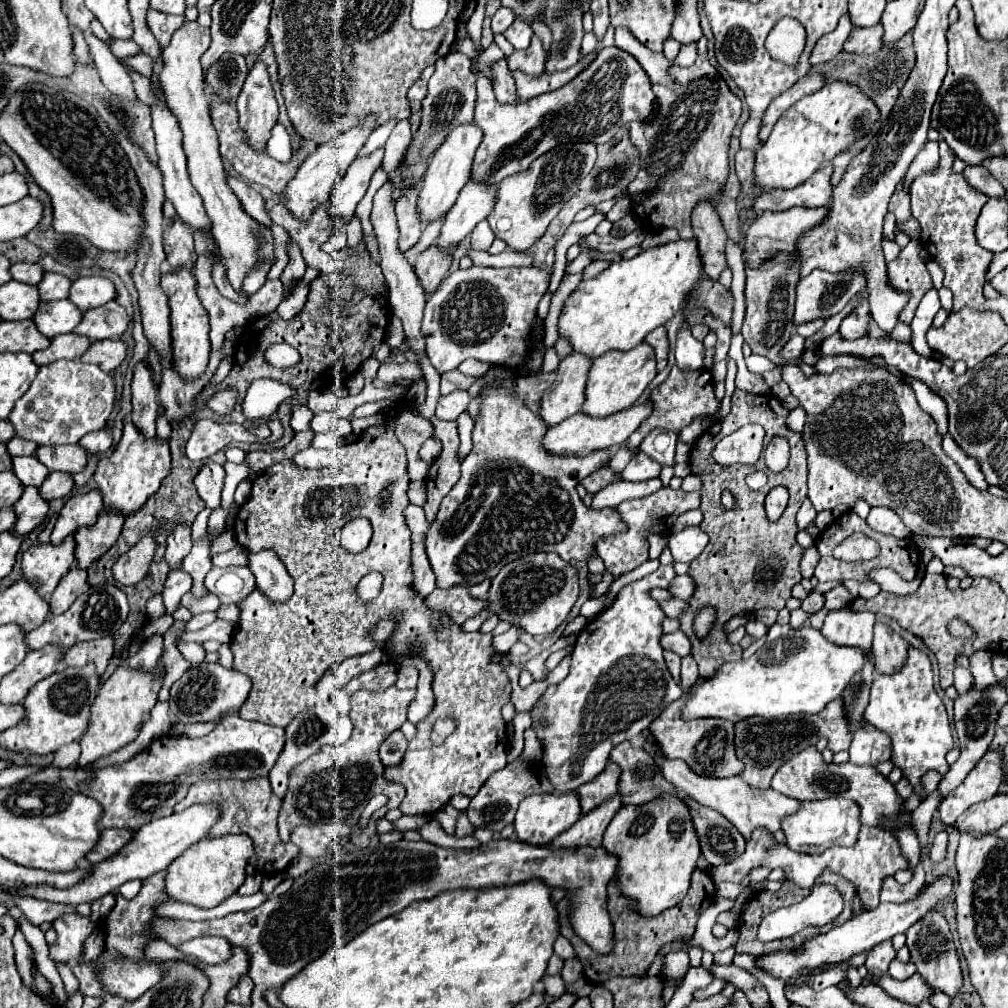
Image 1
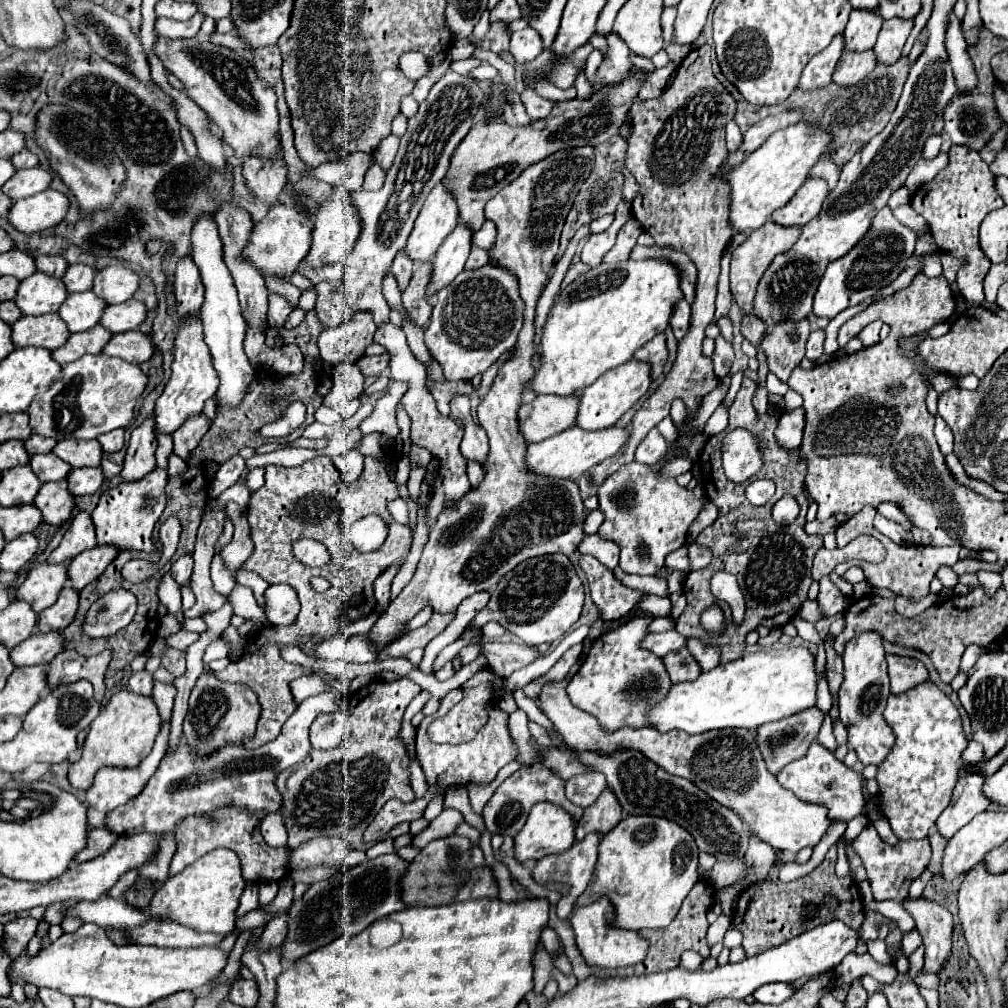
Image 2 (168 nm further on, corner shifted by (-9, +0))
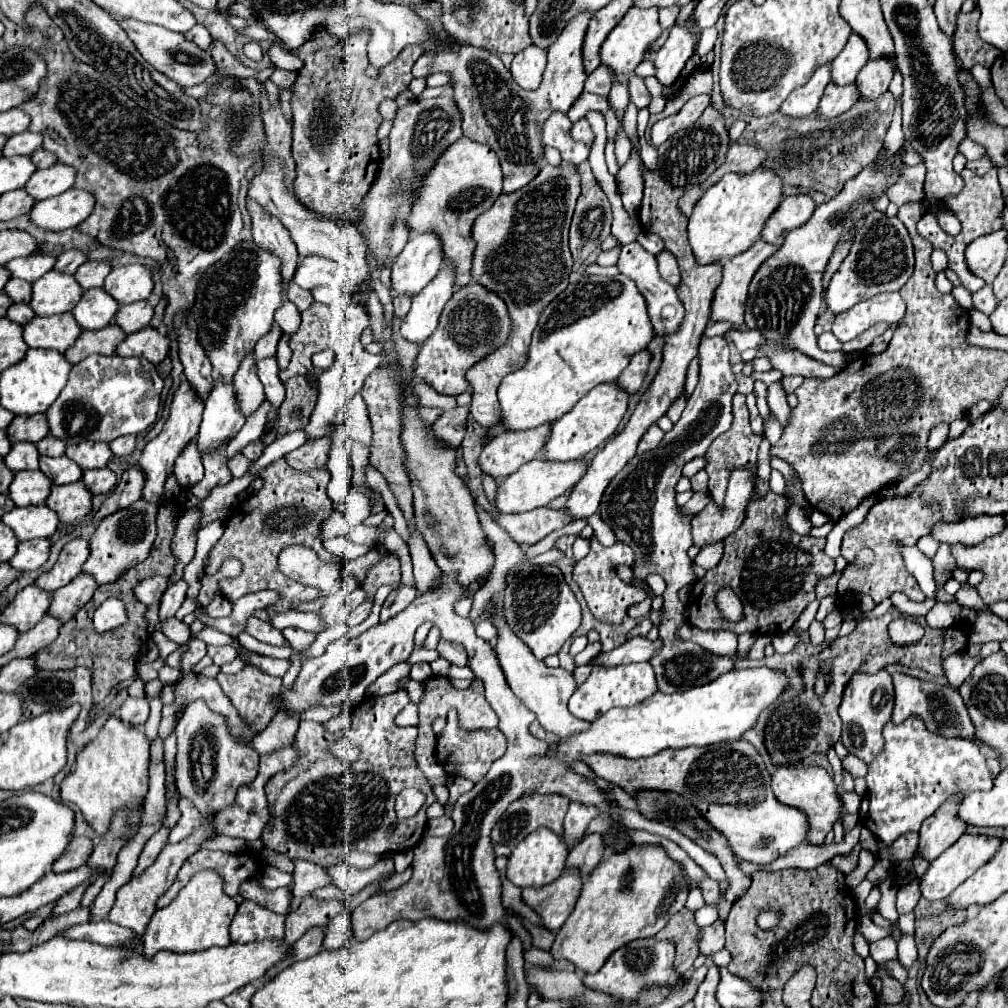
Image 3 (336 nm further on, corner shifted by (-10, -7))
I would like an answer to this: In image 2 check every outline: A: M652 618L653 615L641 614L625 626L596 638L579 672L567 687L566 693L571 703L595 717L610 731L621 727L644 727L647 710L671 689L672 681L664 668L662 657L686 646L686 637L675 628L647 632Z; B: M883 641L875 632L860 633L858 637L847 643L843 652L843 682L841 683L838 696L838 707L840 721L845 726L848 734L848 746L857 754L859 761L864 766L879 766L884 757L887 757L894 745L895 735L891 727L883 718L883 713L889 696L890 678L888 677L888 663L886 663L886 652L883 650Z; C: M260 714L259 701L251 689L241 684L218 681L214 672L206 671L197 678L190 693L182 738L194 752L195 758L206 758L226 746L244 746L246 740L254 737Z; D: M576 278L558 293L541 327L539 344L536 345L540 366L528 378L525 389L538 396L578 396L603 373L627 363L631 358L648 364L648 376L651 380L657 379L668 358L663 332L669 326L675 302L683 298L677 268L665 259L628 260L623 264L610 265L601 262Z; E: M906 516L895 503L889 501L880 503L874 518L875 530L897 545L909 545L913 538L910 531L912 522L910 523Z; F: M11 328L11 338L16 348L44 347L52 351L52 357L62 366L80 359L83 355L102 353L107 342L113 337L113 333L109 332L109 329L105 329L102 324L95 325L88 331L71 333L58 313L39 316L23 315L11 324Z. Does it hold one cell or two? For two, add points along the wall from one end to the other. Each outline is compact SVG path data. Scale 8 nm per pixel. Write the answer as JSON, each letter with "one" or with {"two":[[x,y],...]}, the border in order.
{"A":{"two":[[648,632],[639,642],[639,645],[661,658]]},"B":"one","C":"one","D":{"two":[[662,333],[653,336],[632,357]]},"E":{"two":[[876,512],[880,512],[885,517],[909,530]]},"F":{"two":[[72,333],[63,344],[52,351]]}}

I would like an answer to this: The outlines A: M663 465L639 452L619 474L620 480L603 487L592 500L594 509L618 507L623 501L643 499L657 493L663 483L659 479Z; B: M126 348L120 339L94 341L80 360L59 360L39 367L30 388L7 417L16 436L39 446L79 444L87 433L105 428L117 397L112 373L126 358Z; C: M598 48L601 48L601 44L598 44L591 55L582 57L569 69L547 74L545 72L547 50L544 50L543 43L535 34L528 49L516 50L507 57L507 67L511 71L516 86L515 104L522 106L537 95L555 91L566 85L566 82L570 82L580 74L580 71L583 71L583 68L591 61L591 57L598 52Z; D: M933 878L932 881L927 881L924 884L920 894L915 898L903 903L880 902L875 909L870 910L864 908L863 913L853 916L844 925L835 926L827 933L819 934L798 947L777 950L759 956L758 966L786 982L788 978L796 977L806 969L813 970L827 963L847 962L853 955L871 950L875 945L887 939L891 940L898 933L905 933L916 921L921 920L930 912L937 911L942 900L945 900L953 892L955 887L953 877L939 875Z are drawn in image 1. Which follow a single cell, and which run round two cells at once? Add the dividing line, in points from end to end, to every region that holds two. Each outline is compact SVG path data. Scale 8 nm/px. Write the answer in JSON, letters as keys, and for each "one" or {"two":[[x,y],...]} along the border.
{"A":{"two":[[658,477],[655,476],[652,479],[641,481],[620,479]]},"B":{"two":[[80,360],[93,363],[111,374]]},"C":{"two":[[511,72],[520,71],[526,75],[534,76],[544,72]]},"D":"one"}

